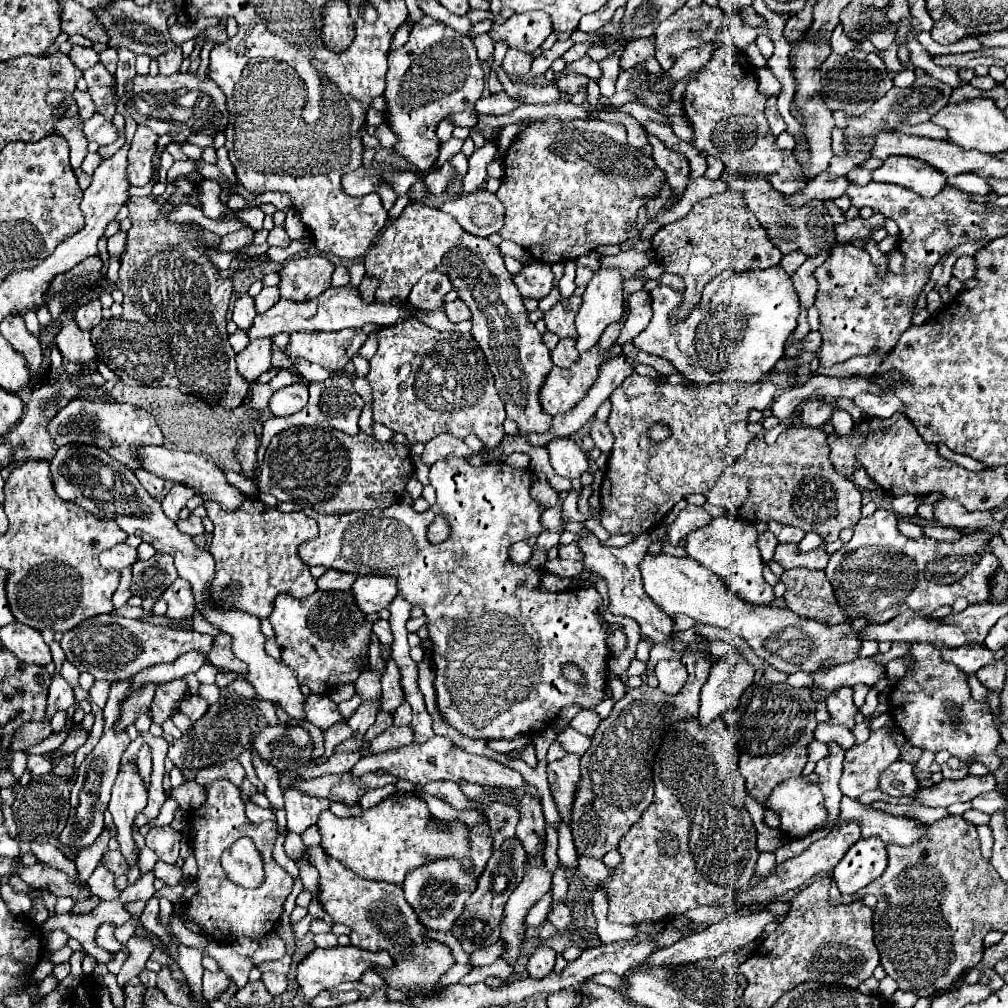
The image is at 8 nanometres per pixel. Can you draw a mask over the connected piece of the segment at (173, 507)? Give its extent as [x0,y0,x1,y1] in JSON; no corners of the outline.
[161,483,195,521]

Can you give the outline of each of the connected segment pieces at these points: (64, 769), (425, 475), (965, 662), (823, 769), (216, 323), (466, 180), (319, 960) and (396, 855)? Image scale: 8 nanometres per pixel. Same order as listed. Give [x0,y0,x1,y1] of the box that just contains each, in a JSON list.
[[53,755,73,777],[411,453,429,485],[941,643,995,673],[815,743,843,827],[91,197,249,407],[463,141,503,193],[297,945,393,999],[319,793,471,885]]

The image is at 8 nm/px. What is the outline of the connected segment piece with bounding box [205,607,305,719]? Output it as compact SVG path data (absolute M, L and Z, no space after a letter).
M205 607L205 619L217 627L221 627L221 631L229 633L233 637L233 653L245 661L249 665L249 683L255 687L255 691L259 693L259 697L267 699L267 701L279 701L283 711L287 711L289 717L293 719L305 719L303 713L303 701L305 697L299 691L299 683L297 683L297 675L283 663L277 663L275 659L271 659L263 645L265 645L265 637L259 629L259 619L249 615L249 613L237 613L237 611L229 611L229 613L221 613L221 609L209 609Z

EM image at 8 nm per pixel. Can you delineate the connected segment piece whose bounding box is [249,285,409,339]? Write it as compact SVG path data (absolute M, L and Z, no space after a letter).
M329 287L325 293L321 293L315 299L309 301L287 301L287 299L279 299L267 313L257 315L251 329L249 329L249 337L257 339L257 337L273 337L277 333L295 333L295 331L339 331L345 327L363 327L365 323L375 323L377 327L389 327L395 325L397 321L407 319L409 315L405 313L405 307L409 307L409 303L397 303L397 305L385 305L379 301L373 301L371 305L365 305L357 287Z

